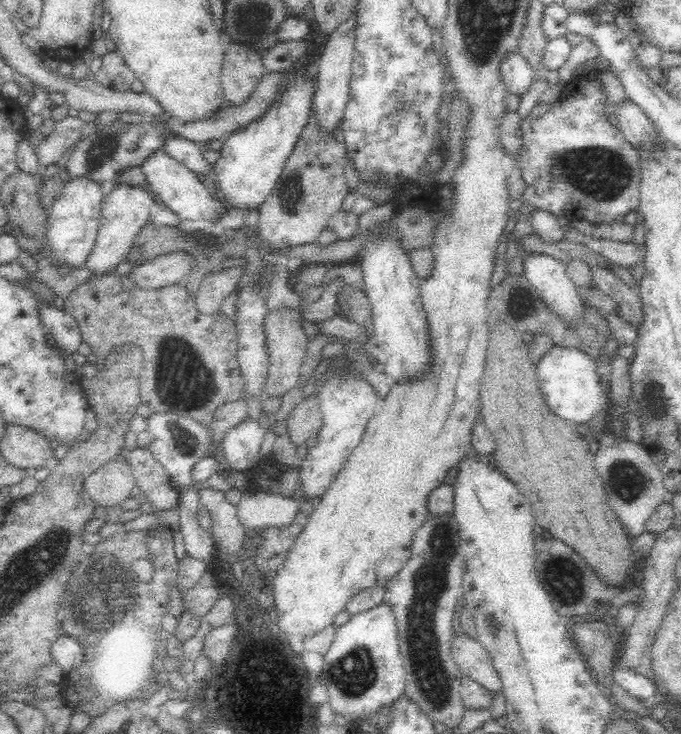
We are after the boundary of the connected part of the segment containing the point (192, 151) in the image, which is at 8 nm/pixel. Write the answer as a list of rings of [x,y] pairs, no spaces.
[[[172,137],[163,148],[170,157],[176,162],[184,165],[190,171],[198,176],[215,176],[213,164],[204,159],[203,151],[200,150],[199,144],[182,139],[182,137]]]

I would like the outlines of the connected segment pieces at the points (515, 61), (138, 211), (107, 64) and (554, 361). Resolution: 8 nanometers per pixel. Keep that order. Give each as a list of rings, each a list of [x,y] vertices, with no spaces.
[[[520,52],[511,54],[511,58],[501,64],[503,81],[510,93],[523,98],[535,81],[535,67]]]
[[[120,184],[110,192],[106,200],[103,200],[97,240],[85,264],[85,268],[92,273],[91,276],[111,275],[122,262],[129,258],[134,242],[150,218],[151,208],[155,204],[150,193],[140,187]]]
[[[116,50],[102,57],[102,64],[95,72],[94,81],[110,90],[130,91],[130,85],[136,80],[136,75],[129,69],[123,56]]]
[[[556,344],[535,364],[536,380],[541,388],[545,404],[554,413],[571,424],[586,423],[594,412],[598,412],[602,393],[598,387],[598,375],[593,360],[576,347],[562,347]]]

